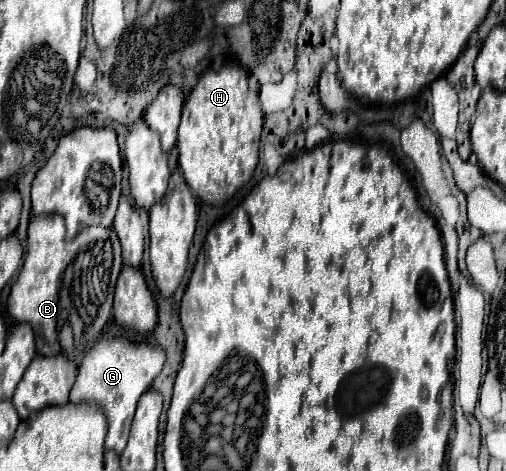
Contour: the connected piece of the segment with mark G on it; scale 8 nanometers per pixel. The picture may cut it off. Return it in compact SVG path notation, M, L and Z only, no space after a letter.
M124 337L100 339L84 355L76 383L70 393L70 403L96 403L104 409L108 421L106 449L120 453L126 447L130 423L134 419L136 403L144 391L148 391L152 379L162 371L164 351L160 347L150 347L144 343L130 343Z

